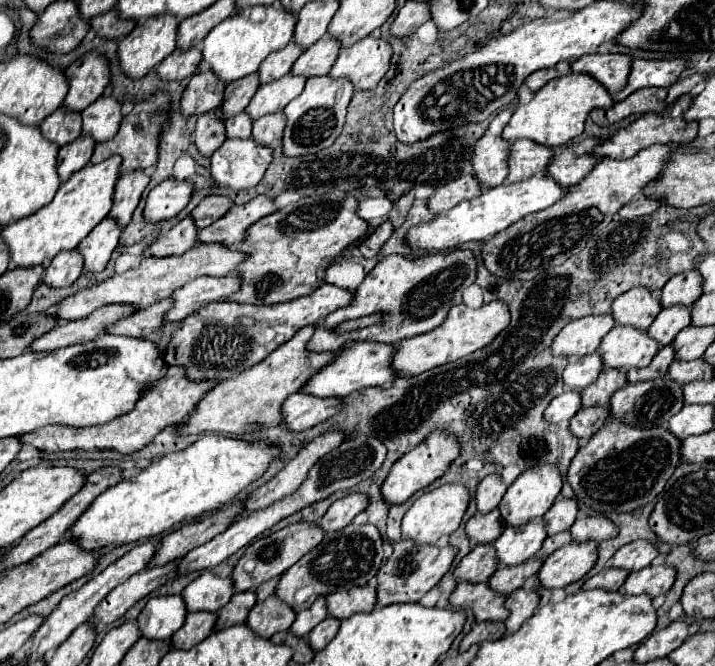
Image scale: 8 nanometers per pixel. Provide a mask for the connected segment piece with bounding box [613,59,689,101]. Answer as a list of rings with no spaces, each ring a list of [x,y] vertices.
[[[637,59],[631,65],[631,77],[623,93],[613,95],[615,101],[625,99],[635,89],[643,87],[671,87],[677,83],[683,71],[687,71],[689,59]]]

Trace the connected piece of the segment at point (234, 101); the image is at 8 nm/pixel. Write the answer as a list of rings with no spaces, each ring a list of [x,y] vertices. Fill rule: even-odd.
[[[253,73],[251,77],[245,77],[243,81],[233,81],[225,87],[225,97],[223,97],[223,103],[221,103],[221,111],[223,111],[223,121],[241,113],[251,97],[255,95],[255,91],[259,89],[259,79],[257,79],[257,73]]]

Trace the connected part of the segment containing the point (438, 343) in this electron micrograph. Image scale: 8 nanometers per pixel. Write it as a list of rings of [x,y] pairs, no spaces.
[[[499,299],[485,303],[479,309],[467,307],[465,303],[455,305],[455,309],[451,309],[451,313],[443,321],[443,325],[439,325],[437,329],[433,329],[429,333],[423,333],[423,335],[417,335],[417,337],[411,337],[411,339],[405,339],[399,343],[399,349],[393,357],[395,371],[399,373],[399,377],[407,375],[407,373],[417,375],[425,369],[433,369],[443,363],[457,361],[461,357],[489,345],[509,325],[509,321],[511,321],[509,305]]]

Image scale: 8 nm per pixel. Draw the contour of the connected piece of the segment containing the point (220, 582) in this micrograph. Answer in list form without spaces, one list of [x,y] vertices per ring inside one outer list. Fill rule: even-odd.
[[[203,571],[181,591],[181,597],[189,613],[195,613],[195,611],[217,613],[231,599],[233,593],[235,589],[231,579],[219,579],[209,571]]]

